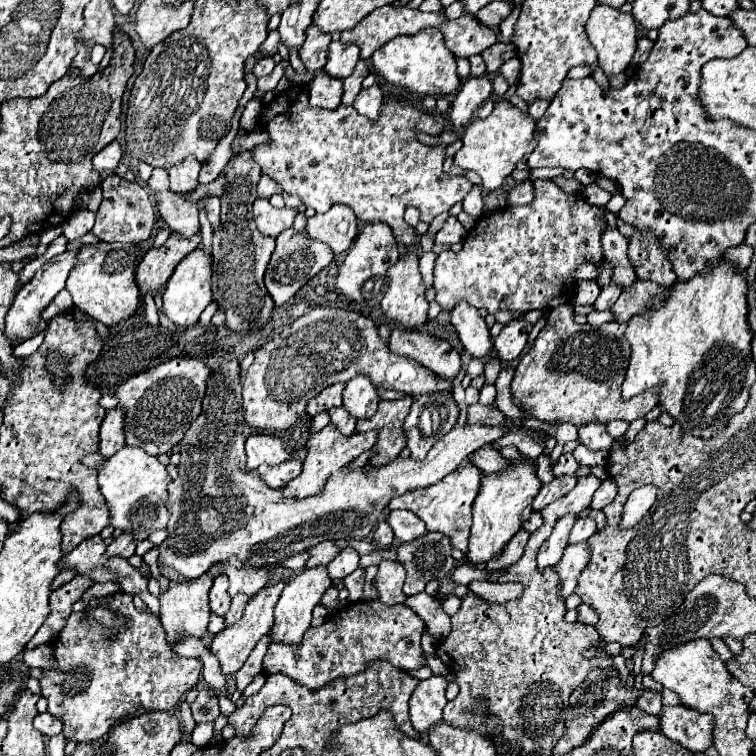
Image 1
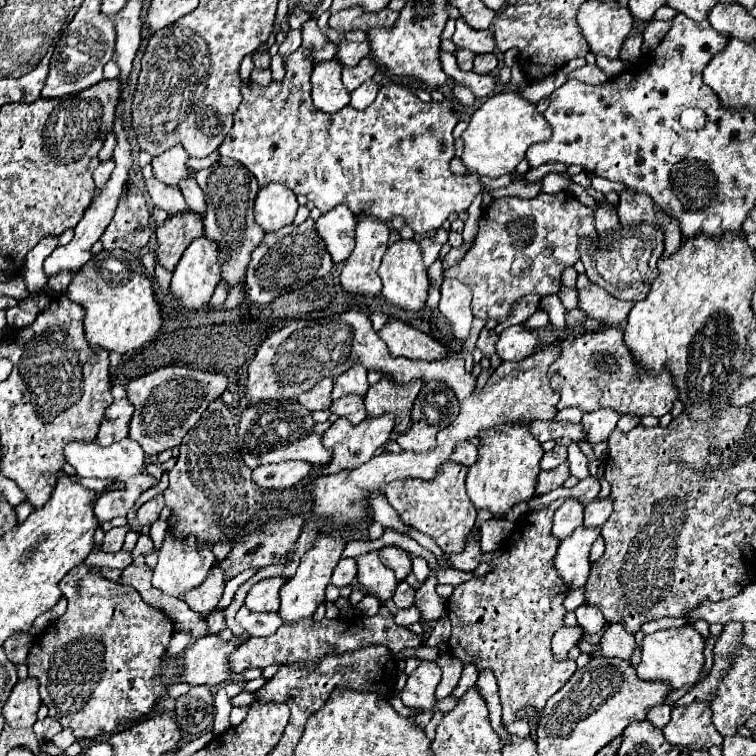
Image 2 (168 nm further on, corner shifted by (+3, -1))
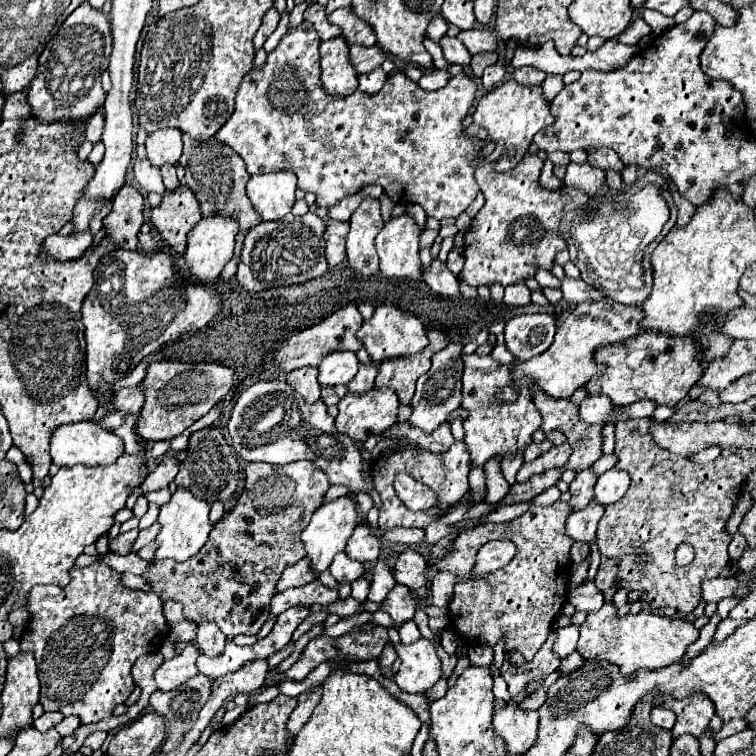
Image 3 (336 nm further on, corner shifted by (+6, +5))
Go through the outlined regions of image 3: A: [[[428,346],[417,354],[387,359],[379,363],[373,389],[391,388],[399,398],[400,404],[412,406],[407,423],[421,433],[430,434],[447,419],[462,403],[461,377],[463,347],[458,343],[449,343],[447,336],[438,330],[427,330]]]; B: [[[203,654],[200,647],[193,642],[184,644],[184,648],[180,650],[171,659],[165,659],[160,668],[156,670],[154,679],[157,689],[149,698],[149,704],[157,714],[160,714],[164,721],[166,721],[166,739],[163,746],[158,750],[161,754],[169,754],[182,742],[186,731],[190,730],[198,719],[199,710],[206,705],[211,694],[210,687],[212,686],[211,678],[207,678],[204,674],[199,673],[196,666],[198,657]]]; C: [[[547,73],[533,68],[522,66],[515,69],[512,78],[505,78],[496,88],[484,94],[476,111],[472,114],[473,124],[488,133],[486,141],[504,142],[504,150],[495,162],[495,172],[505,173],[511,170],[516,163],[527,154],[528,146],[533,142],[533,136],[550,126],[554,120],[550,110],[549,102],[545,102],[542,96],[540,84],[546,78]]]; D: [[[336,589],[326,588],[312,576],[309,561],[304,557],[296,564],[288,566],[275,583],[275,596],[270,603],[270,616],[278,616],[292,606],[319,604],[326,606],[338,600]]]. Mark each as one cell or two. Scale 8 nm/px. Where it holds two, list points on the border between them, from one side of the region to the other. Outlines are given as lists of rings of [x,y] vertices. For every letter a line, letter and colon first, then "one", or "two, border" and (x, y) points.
A: two, border (449, 343), (431, 358), (429, 368), (415, 382), (414, 393), (410, 400), (411, 403)
B: two, border (199, 673), (186, 679), (174, 689), (165, 691), (156, 689)
C: two, border (511, 78), (524, 85), (539, 85)
D: two, border (313, 581), (289, 587), (275, 593)

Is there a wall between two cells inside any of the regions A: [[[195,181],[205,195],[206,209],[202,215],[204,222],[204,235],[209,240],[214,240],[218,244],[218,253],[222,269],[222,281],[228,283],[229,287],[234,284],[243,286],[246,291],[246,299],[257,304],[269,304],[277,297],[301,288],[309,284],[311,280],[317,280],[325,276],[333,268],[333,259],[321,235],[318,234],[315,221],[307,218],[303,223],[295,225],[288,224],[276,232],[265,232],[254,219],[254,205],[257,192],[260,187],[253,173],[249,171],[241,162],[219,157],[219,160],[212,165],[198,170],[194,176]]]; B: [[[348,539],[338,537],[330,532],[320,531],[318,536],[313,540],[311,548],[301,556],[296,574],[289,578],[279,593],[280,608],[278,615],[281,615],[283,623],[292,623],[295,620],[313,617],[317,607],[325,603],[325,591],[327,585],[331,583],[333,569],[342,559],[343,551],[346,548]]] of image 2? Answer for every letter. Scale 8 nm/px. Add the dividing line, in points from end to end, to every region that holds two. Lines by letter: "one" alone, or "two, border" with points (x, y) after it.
A: two, border (265, 232), (249, 257), (243, 285)
B: one

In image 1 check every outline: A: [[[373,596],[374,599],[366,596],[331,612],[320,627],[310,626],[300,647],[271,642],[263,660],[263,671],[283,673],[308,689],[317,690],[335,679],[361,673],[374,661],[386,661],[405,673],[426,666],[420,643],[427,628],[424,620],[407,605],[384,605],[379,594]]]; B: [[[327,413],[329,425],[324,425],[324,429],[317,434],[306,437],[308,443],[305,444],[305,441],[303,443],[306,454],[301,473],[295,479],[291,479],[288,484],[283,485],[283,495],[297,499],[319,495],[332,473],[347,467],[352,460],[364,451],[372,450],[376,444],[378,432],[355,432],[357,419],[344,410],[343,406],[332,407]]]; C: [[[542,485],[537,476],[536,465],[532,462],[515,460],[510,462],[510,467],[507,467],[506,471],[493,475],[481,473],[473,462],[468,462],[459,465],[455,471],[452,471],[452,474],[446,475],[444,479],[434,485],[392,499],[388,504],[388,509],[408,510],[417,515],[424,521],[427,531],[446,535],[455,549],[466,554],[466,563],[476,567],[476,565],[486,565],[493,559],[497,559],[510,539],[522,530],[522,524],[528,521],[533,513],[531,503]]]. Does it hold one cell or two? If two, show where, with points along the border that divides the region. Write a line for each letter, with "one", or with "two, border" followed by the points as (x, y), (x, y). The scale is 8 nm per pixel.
A: one
B: two, border (329, 424), (342, 435), (349, 435), (355, 432)
C: two, border (483, 474), (470, 511), (472, 522), (465, 553)

